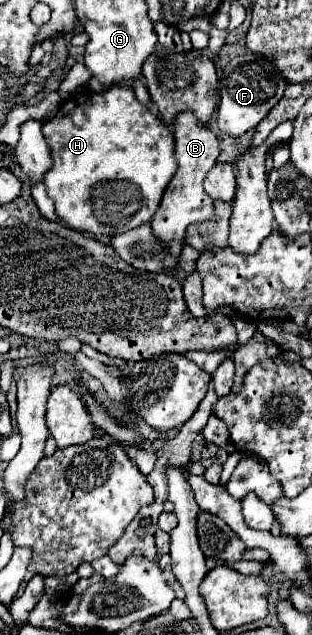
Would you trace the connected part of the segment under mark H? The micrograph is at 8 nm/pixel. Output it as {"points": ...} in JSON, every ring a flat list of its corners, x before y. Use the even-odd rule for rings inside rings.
{"points":[[111,86,103,92,73,94,59,106,59,112,43,124,43,136,51,148,53,160,43,182,47,196,55,204,57,216,69,228,93,234,99,240,147,224,159,206,165,186,177,170,173,158,173,132,147,106,137,102,133,88,129,86]]}

